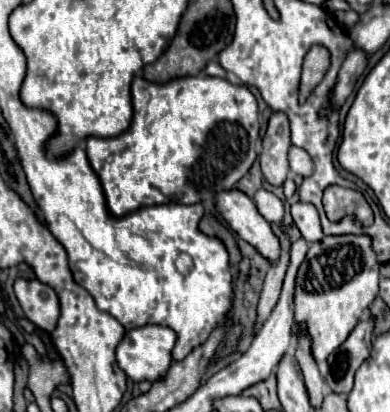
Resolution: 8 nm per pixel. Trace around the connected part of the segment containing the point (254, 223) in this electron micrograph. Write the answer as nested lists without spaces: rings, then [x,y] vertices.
[[[228,190],[214,198],[216,210],[228,226],[246,242],[250,242],[264,258],[276,262],[280,256],[280,242],[270,230],[270,224],[258,214],[252,198],[240,190]]]

